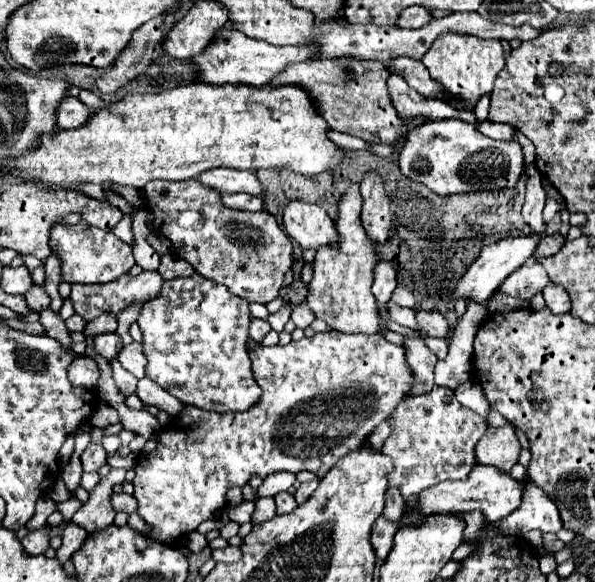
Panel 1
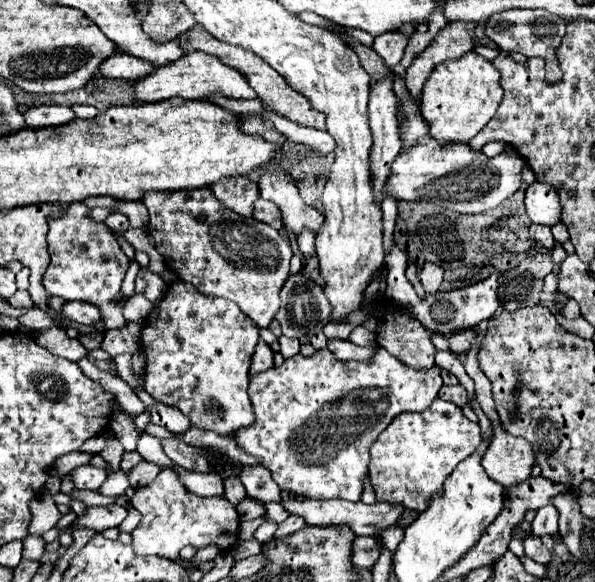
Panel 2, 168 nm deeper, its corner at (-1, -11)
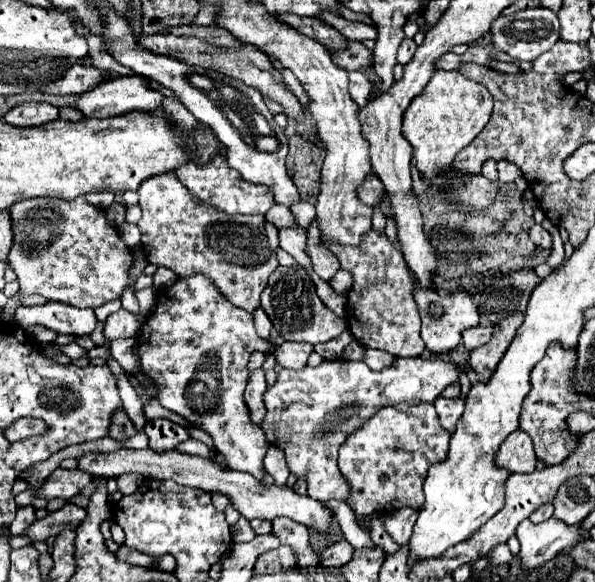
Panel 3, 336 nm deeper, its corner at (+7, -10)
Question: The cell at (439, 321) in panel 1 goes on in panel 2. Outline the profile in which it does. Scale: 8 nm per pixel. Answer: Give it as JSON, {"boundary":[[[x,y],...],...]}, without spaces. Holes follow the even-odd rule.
{"boundary":[[[464,330],[460,334],[450,334],[448,336],[448,346],[452,354],[464,354],[466,350],[470,350],[472,346],[472,338],[474,338],[474,330]]]}

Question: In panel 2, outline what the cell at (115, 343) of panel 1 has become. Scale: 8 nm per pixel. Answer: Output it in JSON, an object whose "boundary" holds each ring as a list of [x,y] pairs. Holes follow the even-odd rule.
{"boundary":[[[128,322],[126,328],[118,328],[118,330],[106,330],[104,342],[102,342],[102,350],[106,350],[112,358],[118,354],[134,354],[140,350],[140,330],[142,324],[134,324]]]}

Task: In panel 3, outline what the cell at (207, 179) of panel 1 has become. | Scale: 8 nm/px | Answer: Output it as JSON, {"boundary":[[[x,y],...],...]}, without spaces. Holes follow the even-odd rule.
{"boundary":[[[274,205],[264,217],[266,217],[266,221],[270,221],[272,225],[276,225],[278,229],[280,229],[280,227],[294,227],[294,225],[296,225],[296,219],[294,219],[292,211],[290,211],[286,205]]]}

